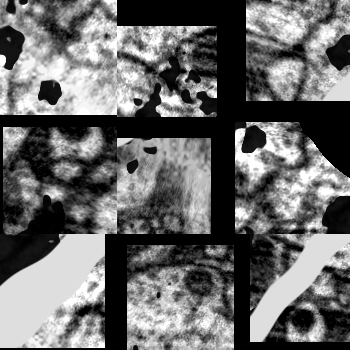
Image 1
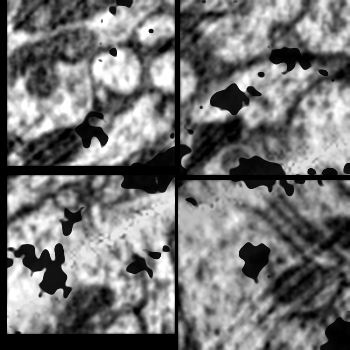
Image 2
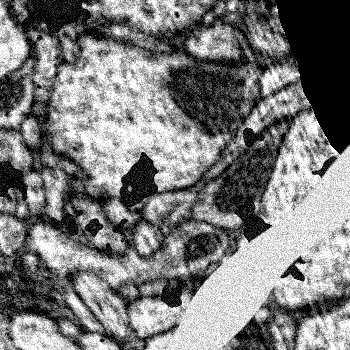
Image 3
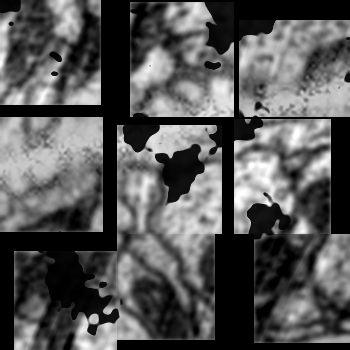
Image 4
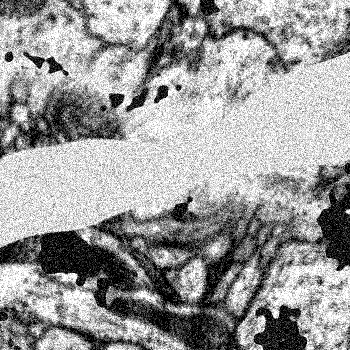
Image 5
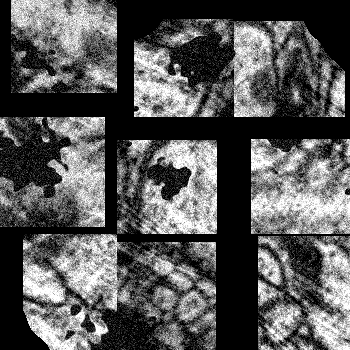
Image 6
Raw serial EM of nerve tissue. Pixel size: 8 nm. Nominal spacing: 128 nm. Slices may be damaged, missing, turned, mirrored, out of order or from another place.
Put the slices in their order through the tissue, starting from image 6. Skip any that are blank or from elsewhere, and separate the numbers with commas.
6, 5, 1, 2, 4, 3

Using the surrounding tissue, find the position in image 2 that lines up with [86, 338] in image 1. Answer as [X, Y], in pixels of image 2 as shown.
[109, 155]

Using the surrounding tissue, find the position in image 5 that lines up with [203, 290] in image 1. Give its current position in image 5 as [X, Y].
[286, 179]

